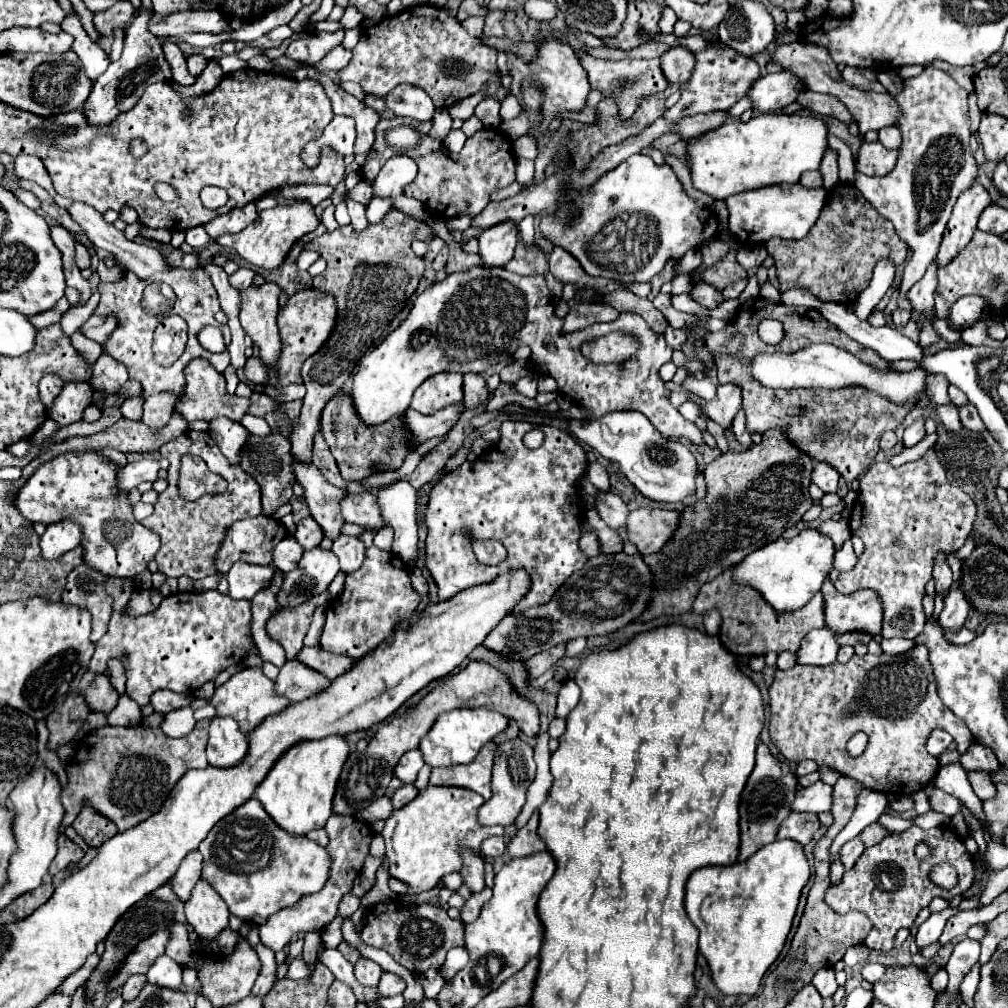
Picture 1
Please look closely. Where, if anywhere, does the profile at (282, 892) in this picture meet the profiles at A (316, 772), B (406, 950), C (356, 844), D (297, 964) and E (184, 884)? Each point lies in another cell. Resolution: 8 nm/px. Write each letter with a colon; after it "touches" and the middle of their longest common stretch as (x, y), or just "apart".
A: touches (275, 822)
B: apart
C: touches (307, 894)
D: apart
E: touches (201, 863)

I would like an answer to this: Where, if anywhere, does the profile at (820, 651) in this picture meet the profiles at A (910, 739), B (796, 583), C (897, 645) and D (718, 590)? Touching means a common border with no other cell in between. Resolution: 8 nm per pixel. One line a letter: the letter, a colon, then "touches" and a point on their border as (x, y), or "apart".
A: touches (815, 665)
B: apart
C: apart
D: touches (807, 634)

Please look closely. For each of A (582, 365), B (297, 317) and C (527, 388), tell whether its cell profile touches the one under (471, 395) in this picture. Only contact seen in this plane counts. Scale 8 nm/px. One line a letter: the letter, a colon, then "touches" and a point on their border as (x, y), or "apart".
A: touches (472, 373)
B: apart
C: apart

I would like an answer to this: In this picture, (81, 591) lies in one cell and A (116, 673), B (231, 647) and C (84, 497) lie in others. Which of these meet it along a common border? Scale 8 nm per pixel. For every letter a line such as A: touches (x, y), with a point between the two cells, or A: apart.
A: apart
B: touches (111, 607)
C: touches (95, 570)

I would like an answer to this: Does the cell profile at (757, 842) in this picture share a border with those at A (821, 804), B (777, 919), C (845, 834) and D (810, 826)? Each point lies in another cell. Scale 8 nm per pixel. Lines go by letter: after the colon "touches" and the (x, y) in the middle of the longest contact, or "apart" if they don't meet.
A: touches (792, 800)
B: touches (756, 851)
C: apart
D: touches (780, 824)

